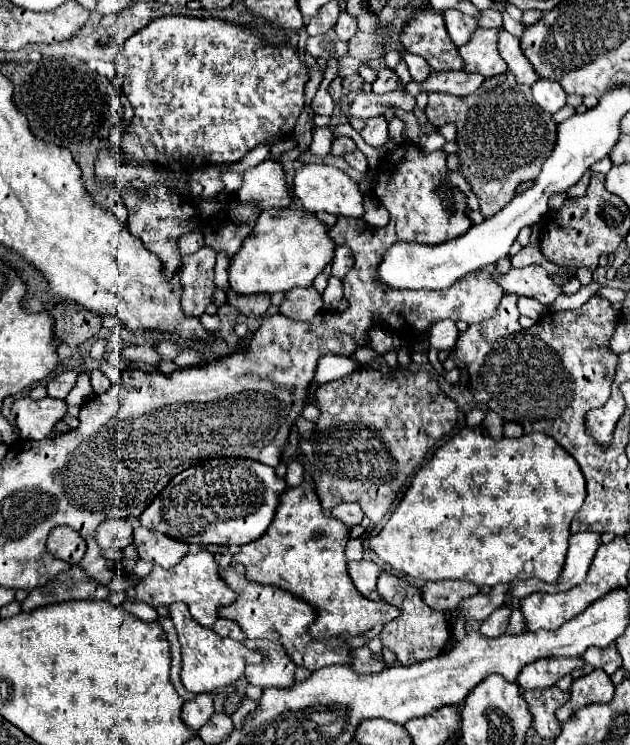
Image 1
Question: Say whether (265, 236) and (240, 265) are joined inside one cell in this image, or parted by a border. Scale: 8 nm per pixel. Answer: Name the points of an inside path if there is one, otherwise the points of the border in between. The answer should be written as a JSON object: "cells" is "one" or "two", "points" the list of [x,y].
{"cells":"one","points":[[257,255]]}

